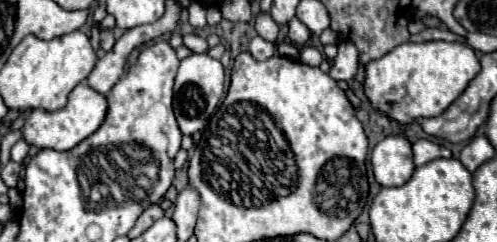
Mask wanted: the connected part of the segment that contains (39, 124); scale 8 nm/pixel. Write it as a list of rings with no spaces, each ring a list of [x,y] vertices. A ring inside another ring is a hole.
[[[79,83],[67,99],[67,105],[57,111],[45,111],[45,109],[33,109],[23,125],[23,139],[29,145],[35,145],[37,149],[53,149],[53,151],[69,151],[83,139],[87,139],[91,133],[99,129],[107,115],[107,99],[93,91],[89,85]]]

